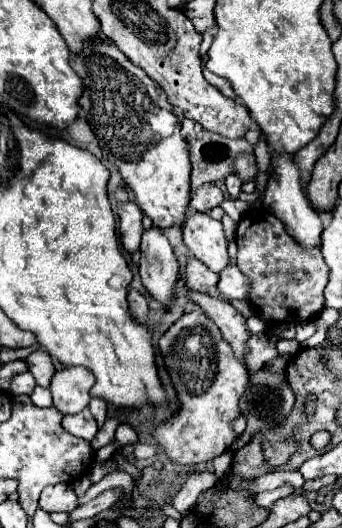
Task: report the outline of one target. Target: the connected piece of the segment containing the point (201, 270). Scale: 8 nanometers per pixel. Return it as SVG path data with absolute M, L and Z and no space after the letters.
M188 258L186 262L186 270L182 272L182 280L186 282L186 286L190 290L198 290L202 294L208 294L208 296L216 296L216 298L222 298L216 290L216 282L218 282L218 274L210 272L204 264L200 264L200 260L196 258Z

